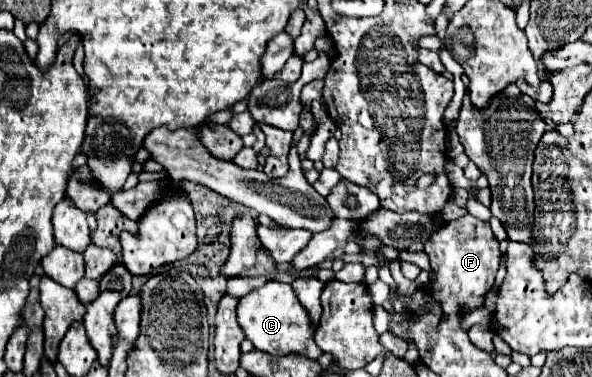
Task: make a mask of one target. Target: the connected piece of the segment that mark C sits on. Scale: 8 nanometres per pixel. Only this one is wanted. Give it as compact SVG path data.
M267 282L263 288L253 290L243 296L237 306L237 322L245 332L245 338L253 342L253 346L271 356L287 356L299 354L311 360L317 360L323 354L313 342L315 322L309 312L305 312L303 304L297 300L293 288L283 282Z

